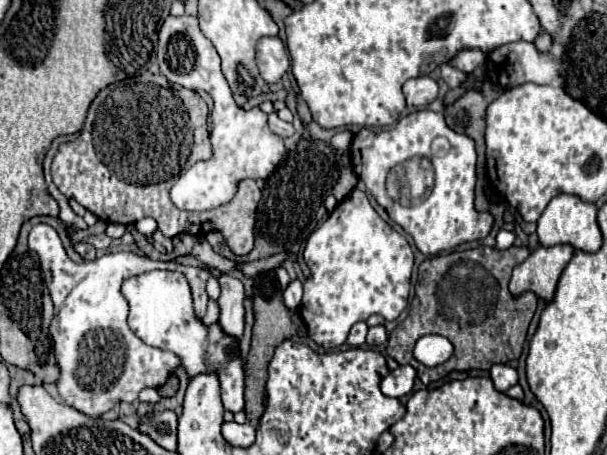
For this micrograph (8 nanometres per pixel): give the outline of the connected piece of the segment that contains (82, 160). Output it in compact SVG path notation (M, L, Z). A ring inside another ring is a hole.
M141 74L137 78L121 80L103 88L89 106L87 120L73 142L63 142L53 158L51 176L55 186L67 198L77 200L85 210L91 210L99 220L119 222L119 224L135 224L137 220L151 216L157 220L159 230L167 238L175 238L177 234L207 234L219 230L235 256L249 254L253 250L255 240L255 210L261 200L261 190L255 180L241 182L233 202L219 206L211 212L185 212L177 210L177 206L169 198L171 186L177 182L179 172L191 160L191 166L201 158L209 158L209 130L207 130L207 104L205 100L183 86L171 84L163 74Z

